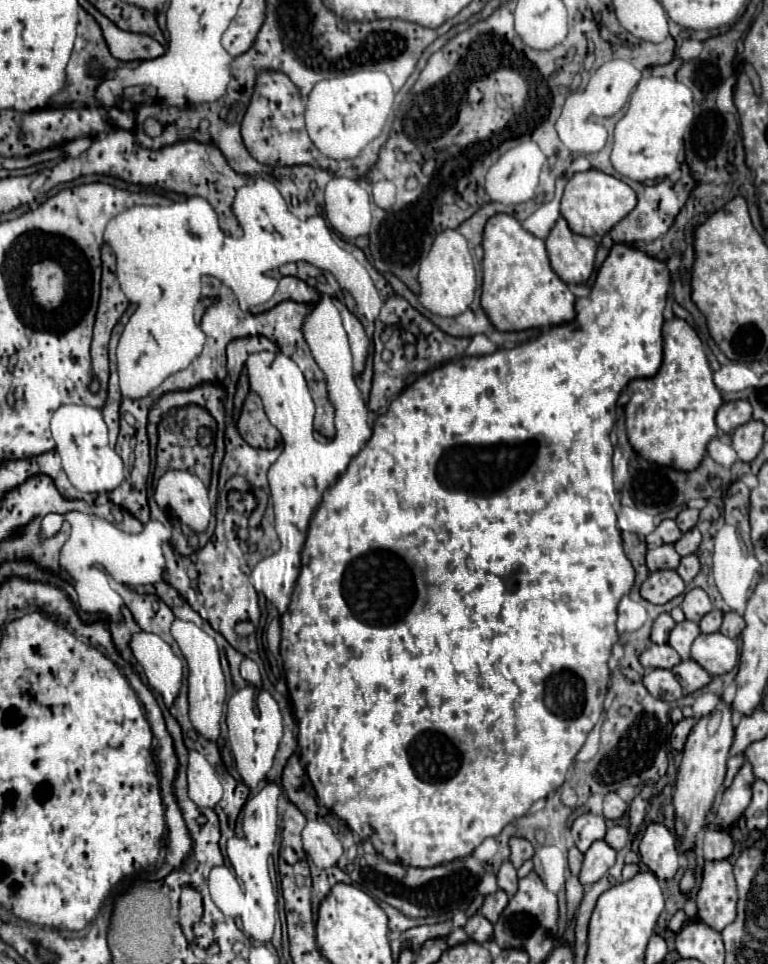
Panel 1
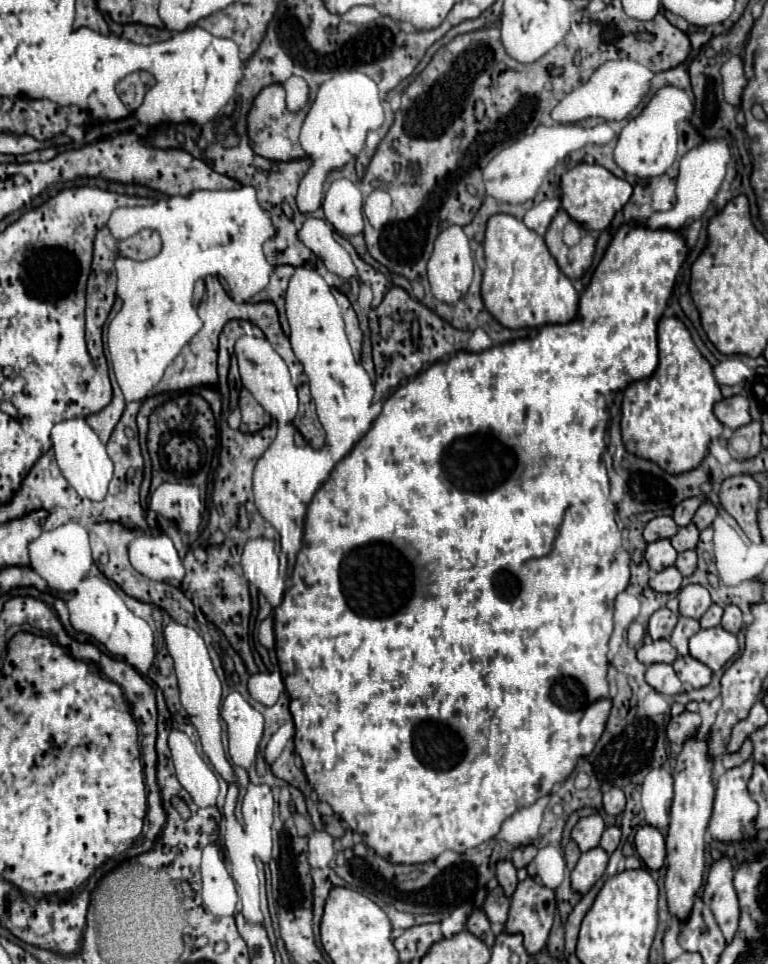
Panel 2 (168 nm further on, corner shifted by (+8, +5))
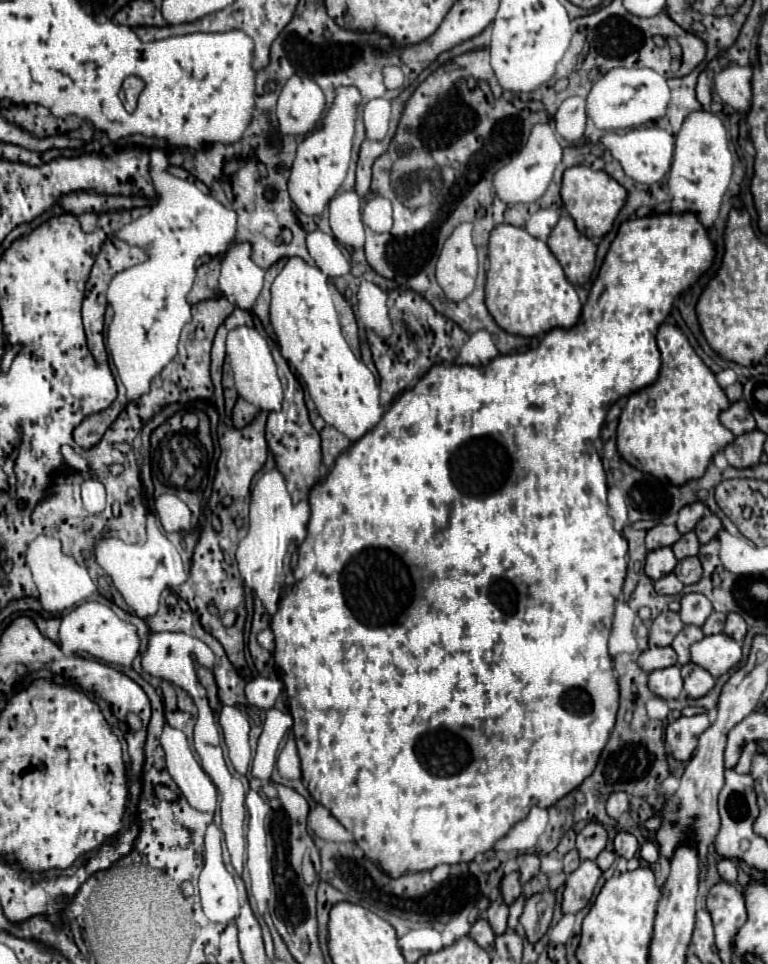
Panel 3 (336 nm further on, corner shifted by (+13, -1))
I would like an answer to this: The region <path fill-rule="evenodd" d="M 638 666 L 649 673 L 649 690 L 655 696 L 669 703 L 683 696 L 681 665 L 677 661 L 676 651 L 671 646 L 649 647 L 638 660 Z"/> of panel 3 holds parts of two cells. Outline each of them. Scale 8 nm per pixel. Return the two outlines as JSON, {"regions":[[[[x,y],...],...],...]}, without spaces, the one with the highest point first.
{"regions":[[[[671,646],[649,647],[640,654],[637,662],[638,666],[646,673],[668,668],[669,666],[679,665],[676,651],[674,651]]],[[[681,665],[669,666],[649,672],[649,690],[669,703],[683,696]]]]}

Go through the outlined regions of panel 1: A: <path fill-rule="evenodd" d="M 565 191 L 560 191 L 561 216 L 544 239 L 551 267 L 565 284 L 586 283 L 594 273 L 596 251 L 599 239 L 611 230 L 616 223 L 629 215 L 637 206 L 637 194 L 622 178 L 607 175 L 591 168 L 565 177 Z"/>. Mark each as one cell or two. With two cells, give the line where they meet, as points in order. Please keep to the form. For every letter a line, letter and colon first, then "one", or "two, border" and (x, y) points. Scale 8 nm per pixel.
A: two, border (563, 216), (574, 232), (598, 239)

